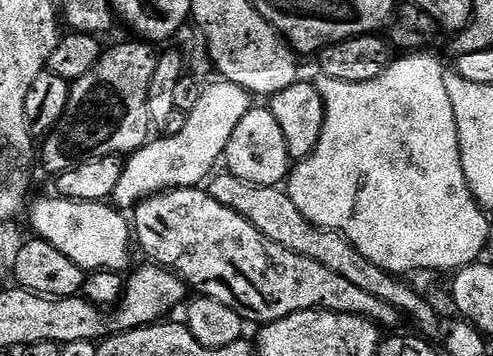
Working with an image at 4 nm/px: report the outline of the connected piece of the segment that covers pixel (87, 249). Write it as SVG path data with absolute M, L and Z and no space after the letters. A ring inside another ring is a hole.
M52 195L43 197L30 204L29 219L34 233L40 240L47 241L57 247L63 255L77 263L84 272L95 272L101 269L111 269L124 272L131 261L129 239L132 240L130 222L120 210L104 202L73 201Z

